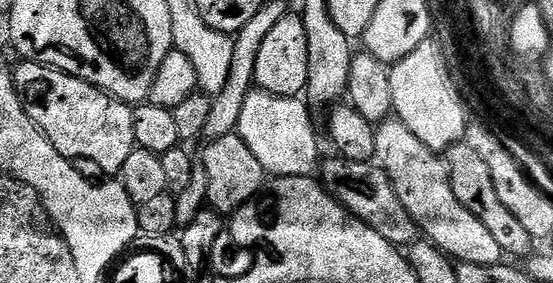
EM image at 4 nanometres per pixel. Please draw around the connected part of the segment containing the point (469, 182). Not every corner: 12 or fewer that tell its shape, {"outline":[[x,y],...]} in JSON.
{"outline":[[466,142],[446,153],[458,202],[508,258],[533,255],[532,236],[502,206],[494,178]]}

